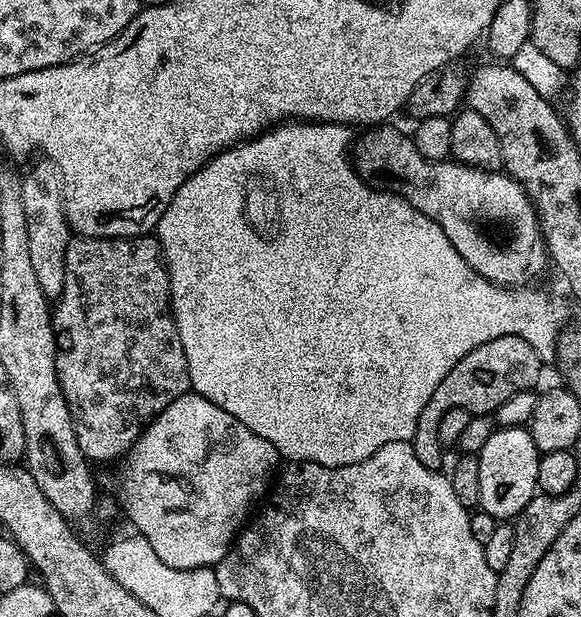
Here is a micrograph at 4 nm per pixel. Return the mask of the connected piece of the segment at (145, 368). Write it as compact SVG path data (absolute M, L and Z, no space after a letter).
M73 235L68 241L66 250L66 282L62 294L58 297L57 306L52 312L52 328L56 331L56 373L60 388L64 391L64 397L68 403L68 409L72 415L72 421L76 427L76 437L80 448L89 461L116 460L120 455L131 453L140 433L155 420L156 415L165 409L170 402L183 396L189 391L189 368L186 366L186 354L182 348L182 338L176 329L176 320L172 317L172 297L168 295L170 290L170 278L168 267L164 265L164 251L160 248L160 242L155 235L142 236L82 236Z

